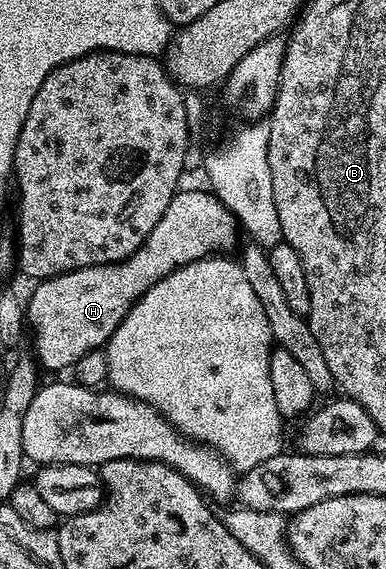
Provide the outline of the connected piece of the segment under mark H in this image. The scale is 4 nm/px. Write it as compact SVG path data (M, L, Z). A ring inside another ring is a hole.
M179 189L172 204L164 208L164 216L160 216L156 228L148 232L148 240L144 240L144 244L140 244L140 248L122 262L82 264L77 268L67 269L70 270L67 274L58 272L52 278L44 278L39 281L38 287L30 292L29 302L26 305L25 325L28 327L29 337L34 337L33 357L43 371L69 371L74 362L80 360L80 356L105 347L106 341L110 339L112 332L116 332L124 316L128 316L128 312L141 300L144 292L148 292L152 284L164 280L164 276L201 258L230 252L234 245L235 247L239 245L240 227L234 213L219 198L215 198L213 193L203 190Z

